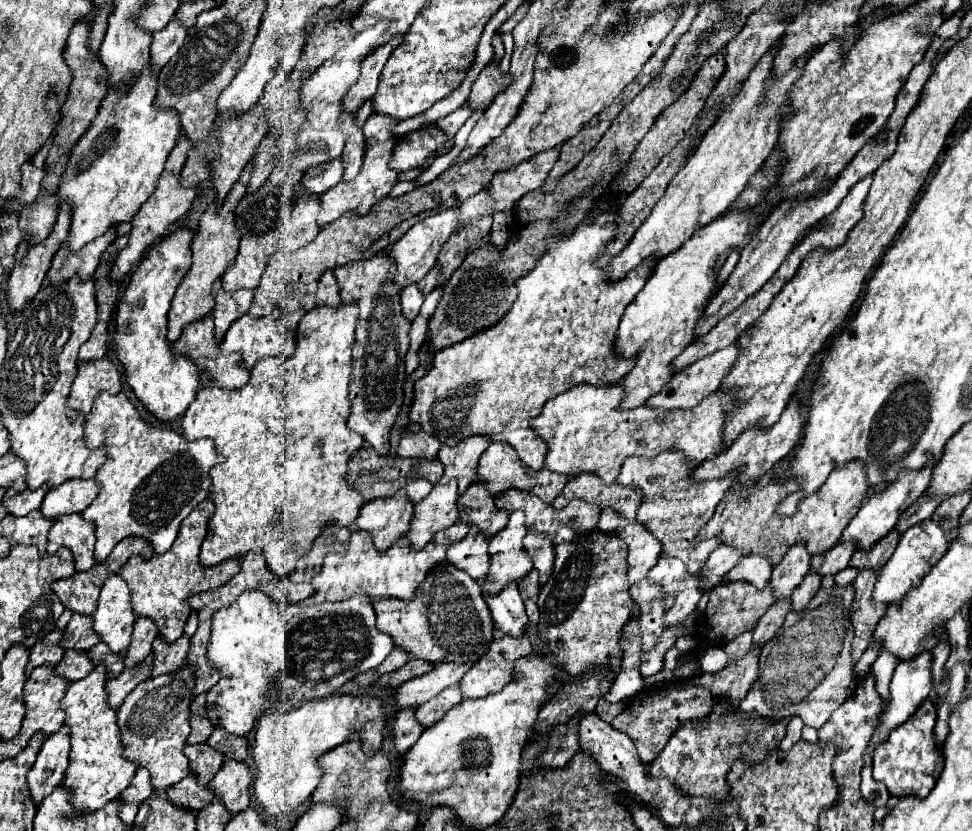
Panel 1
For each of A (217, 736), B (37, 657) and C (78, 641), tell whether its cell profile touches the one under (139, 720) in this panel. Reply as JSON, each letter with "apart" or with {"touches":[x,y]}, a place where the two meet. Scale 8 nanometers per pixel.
{"A":"apart","B":"apart","C":"apart"}

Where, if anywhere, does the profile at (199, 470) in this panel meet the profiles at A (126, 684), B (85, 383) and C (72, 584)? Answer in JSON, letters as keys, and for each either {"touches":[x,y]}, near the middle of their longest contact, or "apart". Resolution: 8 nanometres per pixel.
{"A":"apart","B":{"touches":[99,394]},"C":{"touches":[125,538]}}

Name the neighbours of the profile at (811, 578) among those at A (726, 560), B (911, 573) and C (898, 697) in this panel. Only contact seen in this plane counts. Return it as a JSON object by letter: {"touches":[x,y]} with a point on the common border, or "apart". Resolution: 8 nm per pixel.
{"A":"apart","B":"apart","C":"apart"}

